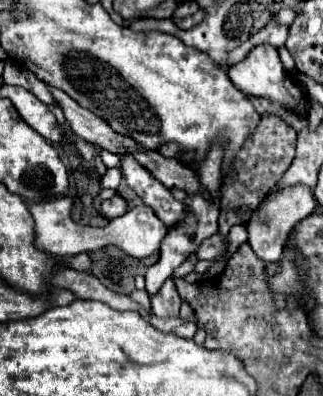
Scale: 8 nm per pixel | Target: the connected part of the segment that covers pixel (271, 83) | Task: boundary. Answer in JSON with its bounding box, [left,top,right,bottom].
[229,45,307,119]

